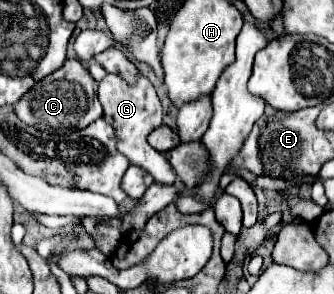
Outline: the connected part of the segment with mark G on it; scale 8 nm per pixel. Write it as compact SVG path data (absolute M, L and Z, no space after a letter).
M107 74L101 82L99 82L99 102L103 106L103 118L115 128L115 136L117 136L117 148L121 154L127 156L127 160L131 164L137 164L141 168L145 168L155 182L163 182L163 184L173 184L175 182L175 172L171 170L171 164L167 162L165 154L157 152L155 148L149 146L147 136L161 126L161 102L155 94L153 84L139 74L135 84L127 84L121 76L117 74Z

